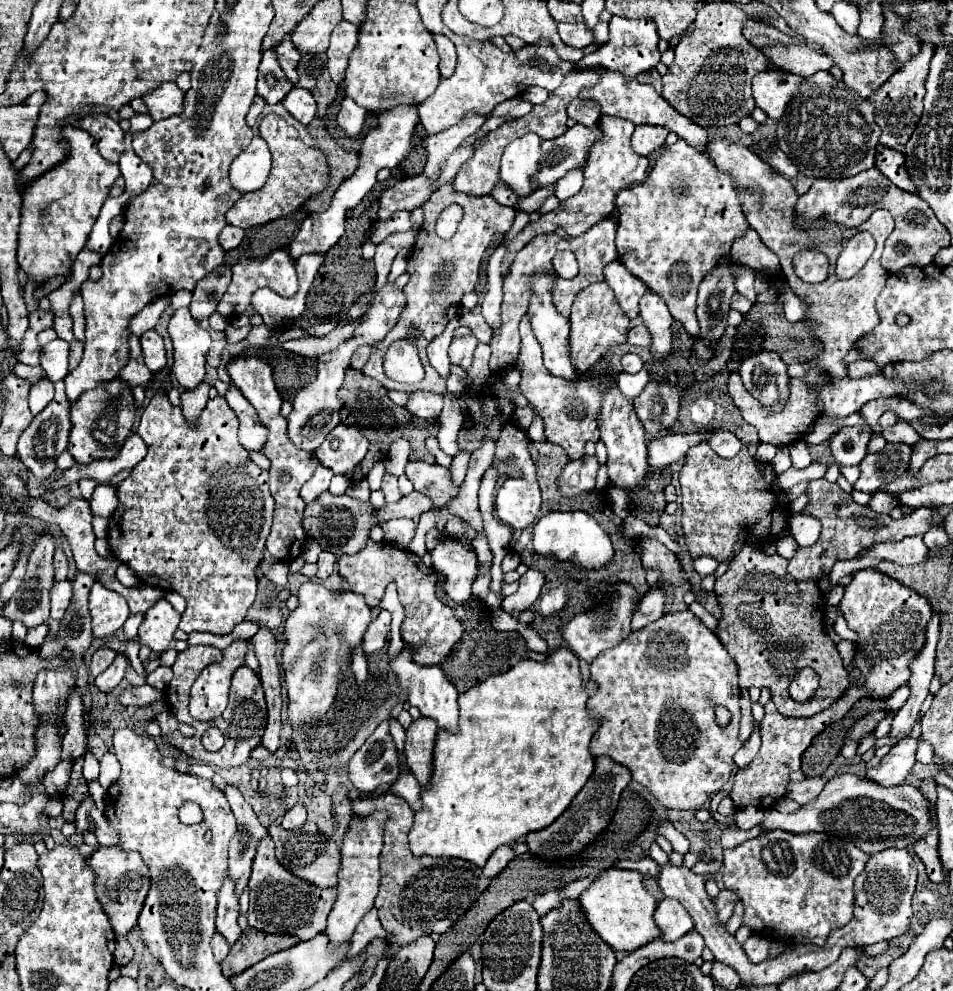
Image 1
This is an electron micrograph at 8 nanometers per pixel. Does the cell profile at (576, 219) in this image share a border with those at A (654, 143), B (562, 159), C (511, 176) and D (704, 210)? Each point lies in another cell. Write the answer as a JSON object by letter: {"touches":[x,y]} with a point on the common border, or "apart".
{"A":{"touches":[631,146]},"B":{"touches":[594,145]},"C":"apart","D":{"touches":[630,187]}}

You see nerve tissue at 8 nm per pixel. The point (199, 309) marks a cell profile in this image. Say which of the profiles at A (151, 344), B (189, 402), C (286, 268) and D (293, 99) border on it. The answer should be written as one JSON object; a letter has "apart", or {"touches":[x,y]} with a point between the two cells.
{"A":"apart","B":"apart","C":{"touches":[226,289]},"D":"apart"}

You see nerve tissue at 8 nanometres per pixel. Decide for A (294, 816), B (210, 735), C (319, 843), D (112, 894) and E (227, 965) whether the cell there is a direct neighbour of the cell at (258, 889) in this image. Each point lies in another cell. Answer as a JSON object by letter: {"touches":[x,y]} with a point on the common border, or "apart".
{"A":"apart","B":"apart","C":{"touches":[294,873]},"D":"apart","E":{"touches":[274,933]}}

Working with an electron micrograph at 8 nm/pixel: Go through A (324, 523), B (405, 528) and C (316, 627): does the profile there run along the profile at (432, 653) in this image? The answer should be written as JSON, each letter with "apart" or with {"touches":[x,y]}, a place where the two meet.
{"A":{"touches":[355,553]},"B":{"touches":[396,545]},"C":{"touches":[363,598]}}

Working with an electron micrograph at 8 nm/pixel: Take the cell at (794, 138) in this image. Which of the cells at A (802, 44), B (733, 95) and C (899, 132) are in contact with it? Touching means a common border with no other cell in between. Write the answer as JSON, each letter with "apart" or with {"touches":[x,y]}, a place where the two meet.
{"A":{"touches":[815,72]},"B":"apart","C":{"touches":[875,121]}}

